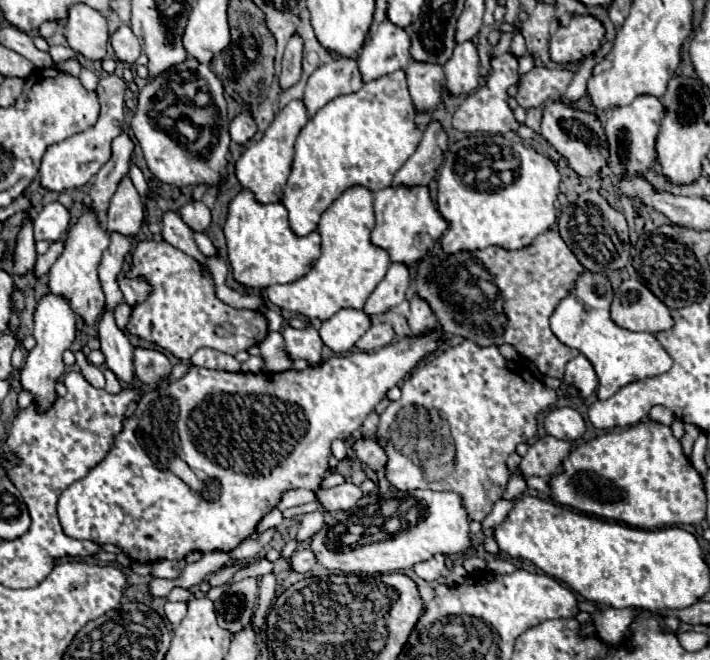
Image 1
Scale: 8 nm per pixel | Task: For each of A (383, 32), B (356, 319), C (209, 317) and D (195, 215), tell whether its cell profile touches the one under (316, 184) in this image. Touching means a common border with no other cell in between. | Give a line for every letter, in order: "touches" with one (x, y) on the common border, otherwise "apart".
A: touches (384, 75)
B: apart
C: apart
D: apart

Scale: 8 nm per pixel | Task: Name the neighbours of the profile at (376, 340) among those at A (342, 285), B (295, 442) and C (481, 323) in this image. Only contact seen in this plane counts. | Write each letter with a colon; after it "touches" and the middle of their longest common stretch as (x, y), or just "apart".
A: apart
B: touches (378, 349)
C: apart

